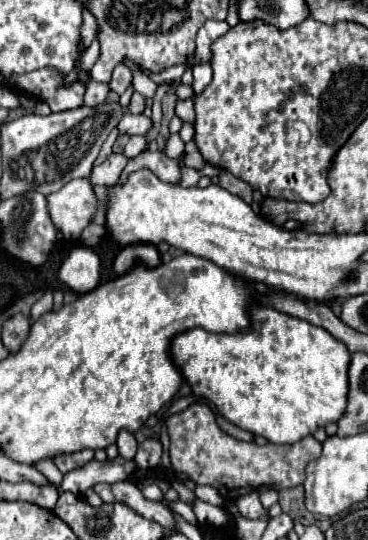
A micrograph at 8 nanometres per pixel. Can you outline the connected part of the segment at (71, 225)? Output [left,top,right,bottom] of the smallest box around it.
[47,179,97,241]

